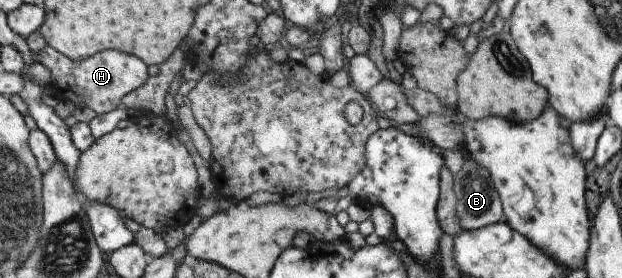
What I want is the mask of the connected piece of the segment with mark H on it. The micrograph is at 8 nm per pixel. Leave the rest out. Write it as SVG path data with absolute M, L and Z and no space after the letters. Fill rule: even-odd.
M45 45L37 53L32 52L31 56L34 62L41 63L48 69L52 85L58 93L60 89L76 89L76 85L78 89L84 89L84 105L97 114L112 111L120 106L122 97L138 89L149 77L146 74L148 66L139 57L118 50L104 50L77 62Z

